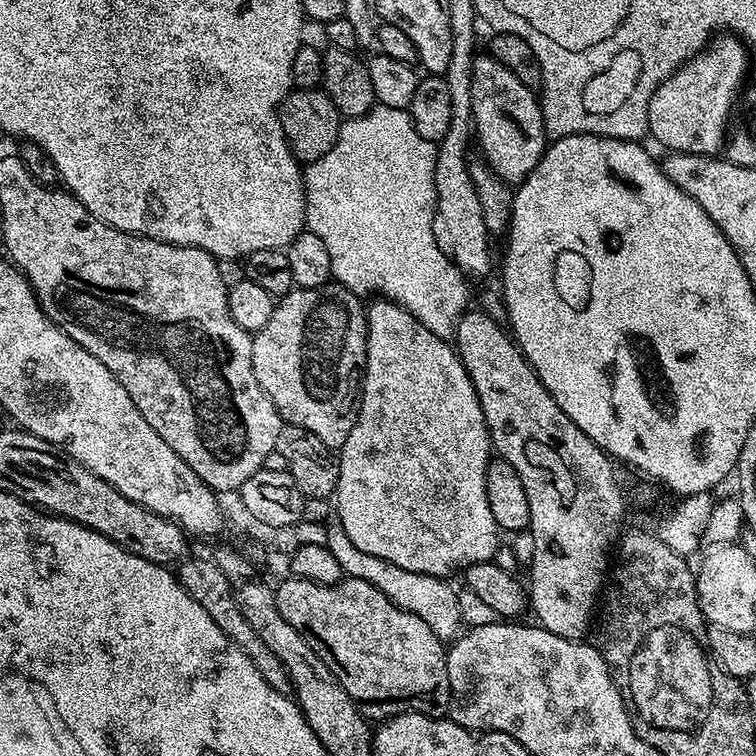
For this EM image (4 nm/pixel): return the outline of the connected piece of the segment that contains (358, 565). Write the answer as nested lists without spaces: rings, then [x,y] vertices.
[[[338,522],[329,523],[327,530],[328,549],[330,554],[334,554],[334,558],[338,558],[338,566],[342,566],[345,577],[353,576],[364,582],[370,582],[370,586],[378,586],[378,590],[382,590],[382,594],[386,594],[390,602],[422,618],[422,622],[426,622],[426,626],[430,626],[430,630],[434,630],[434,634],[438,634],[438,638],[442,641],[451,641],[461,631],[458,592],[456,588],[452,589],[448,585],[447,579],[414,574],[414,570],[402,570],[402,566],[394,566],[394,562],[386,562],[382,558],[374,558],[374,554],[358,550],[358,546],[354,546],[354,542],[346,538],[346,530],[342,530]]]

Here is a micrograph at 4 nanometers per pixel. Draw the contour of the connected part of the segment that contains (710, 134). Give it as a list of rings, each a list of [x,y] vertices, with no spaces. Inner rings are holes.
[[[713,35],[704,51],[685,62],[673,76],[658,86],[658,90],[654,90],[648,103],[648,130],[651,139],[656,139],[662,147],[668,148],[664,150],[669,153],[717,155],[725,147],[730,132],[736,91],[739,90],[740,83],[741,88],[745,83],[747,54],[749,55],[745,45],[735,35]]]

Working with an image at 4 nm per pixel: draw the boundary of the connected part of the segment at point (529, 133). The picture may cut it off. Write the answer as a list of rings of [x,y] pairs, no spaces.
[[[487,54],[477,55],[476,61],[474,62],[474,78],[470,82],[470,98],[472,99],[472,123],[474,125],[474,136],[478,141],[478,148],[480,148],[484,153],[482,153],[483,159],[491,166],[495,172],[506,181],[507,184],[513,186],[519,185],[521,182],[528,177],[530,173],[534,170],[534,166],[538,166],[538,162],[544,157],[544,149],[546,147],[546,137],[544,134],[544,115],[540,109],[540,101],[538,99],[537,93],[533,89],[528,88],[523,84],[520,79],[517,78],[510,70],[506,70],[506,66],[502,66],[495,60],[494,57]]]

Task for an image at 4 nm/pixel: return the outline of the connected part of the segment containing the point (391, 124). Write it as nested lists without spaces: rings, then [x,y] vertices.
[[[376,104],[366,114],[345,119],[340,125],[338,138],[334,142],[334,146],[330,146],[330,150],[326,150],[326,154],[322,158],[318,158],[313,164],[309,164],[303,169],[302,199],[306,202],[306,210],[302,213],[302,220],[306,225],[307,231],[318,234],[318,238],[322,238],[322,242],[330,254],[332,280],[335,283],[342,284],[351,292],[357,294],[376,292],[372,294],[379,294],[385,300],[393,300],[410,314],[414,314],[414,318],[418,318],[418,322],[422,322],[422,326],[426,326],[426,330],[430,330],[430,334],[438,334],[438,338],[448,340],[455,337],[456,323],[459,322],[460,317],[464,315],[469,307],[469,281],[464,273],[451,260],[446,258],[446,254],[442,254],[442,250],[434,238],[434,214],[436,213],[435,161],[436,144],[431,140],[422,138],[422,134],[418,134],[418,130],[414,130],[414,122],[407,110],[391,108],[385,104]]]

